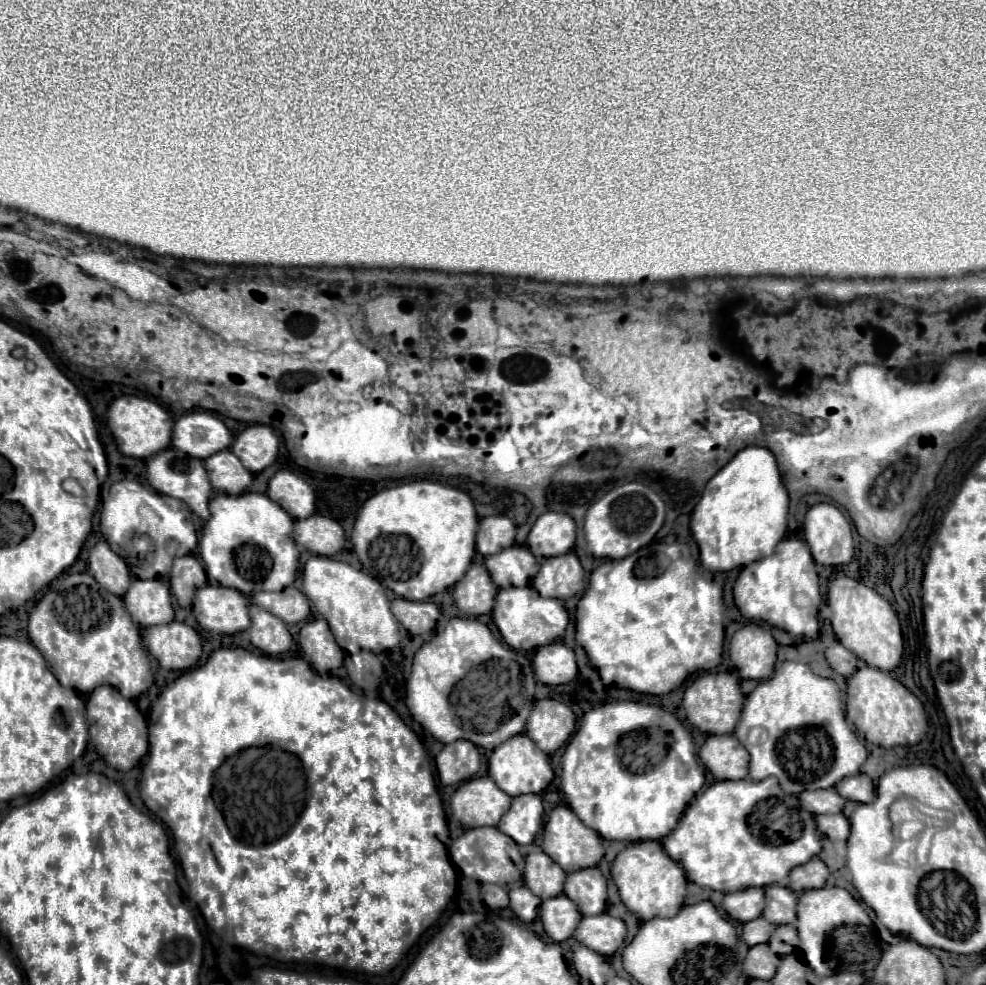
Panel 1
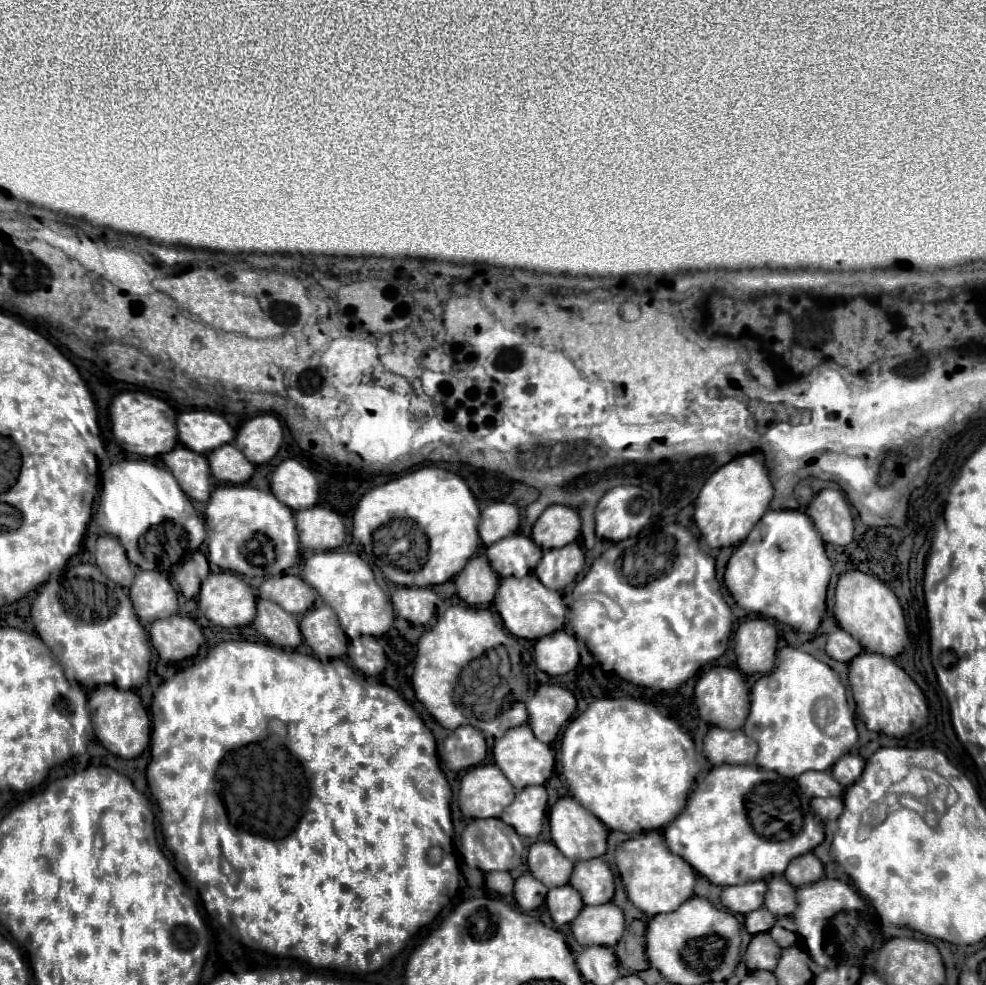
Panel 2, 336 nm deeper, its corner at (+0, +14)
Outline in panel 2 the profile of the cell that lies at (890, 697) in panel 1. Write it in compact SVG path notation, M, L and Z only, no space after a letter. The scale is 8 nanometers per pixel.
M863 651L849 665L849 683L857 703L857 713L869 731L879 731L899 739L907 735L911 727L925 725L927 717L921 717L921 713L927 713L927 703L921 701L921 697L925 697L923 691L889 657Z

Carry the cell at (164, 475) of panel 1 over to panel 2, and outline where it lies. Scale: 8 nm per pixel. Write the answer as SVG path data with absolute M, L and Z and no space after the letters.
M177 445L171 453L163 457L163 463L177 477L177 483L193 501L203 501L203 503L209 501L211 473L209 473L209 463L203 455Z

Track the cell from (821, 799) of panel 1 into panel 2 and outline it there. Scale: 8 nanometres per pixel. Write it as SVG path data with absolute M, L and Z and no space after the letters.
M805 771L797 777L797 785L805 797L841 797L843 787L833 779L829 771Z

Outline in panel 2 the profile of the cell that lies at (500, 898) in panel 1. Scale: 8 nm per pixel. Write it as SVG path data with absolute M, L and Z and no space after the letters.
M499 871L487 873L485 883L487 883L487 889L493 893L499 893L499 895L513 893L513 877L509 873L499 873Z

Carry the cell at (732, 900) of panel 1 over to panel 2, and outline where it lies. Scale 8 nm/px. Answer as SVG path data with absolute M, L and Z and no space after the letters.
M753 881L747 885L733 885L725 887L721 893L721 903L735 913L751 913L755 909L763 907L763 897L765 897L767 885L765 881Z

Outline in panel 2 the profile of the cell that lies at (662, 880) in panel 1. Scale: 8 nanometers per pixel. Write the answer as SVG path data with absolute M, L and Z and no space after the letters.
M649 831L621 843L615 853L615 865L621 873L629 901L635 907L639 907L647 917L673 911L683 901L693 897L693 887L697 879L695 869L685 859L681 859L679 855L673 855L667 849L665 839L659 831Z

